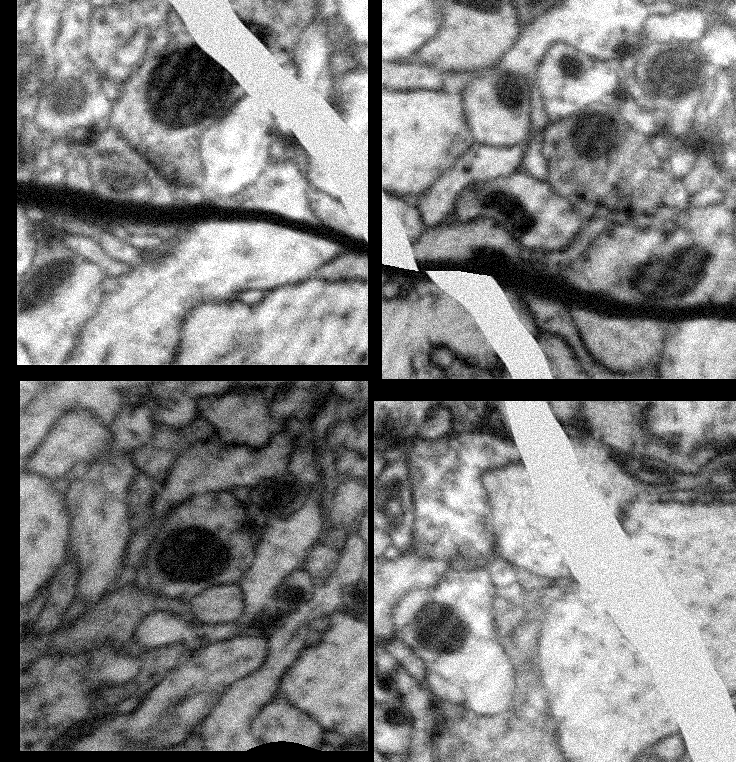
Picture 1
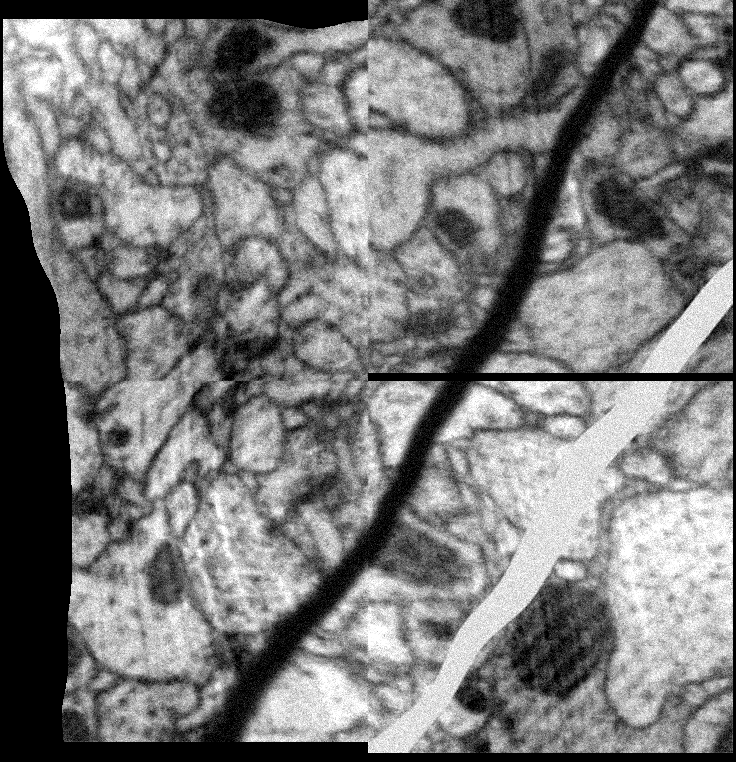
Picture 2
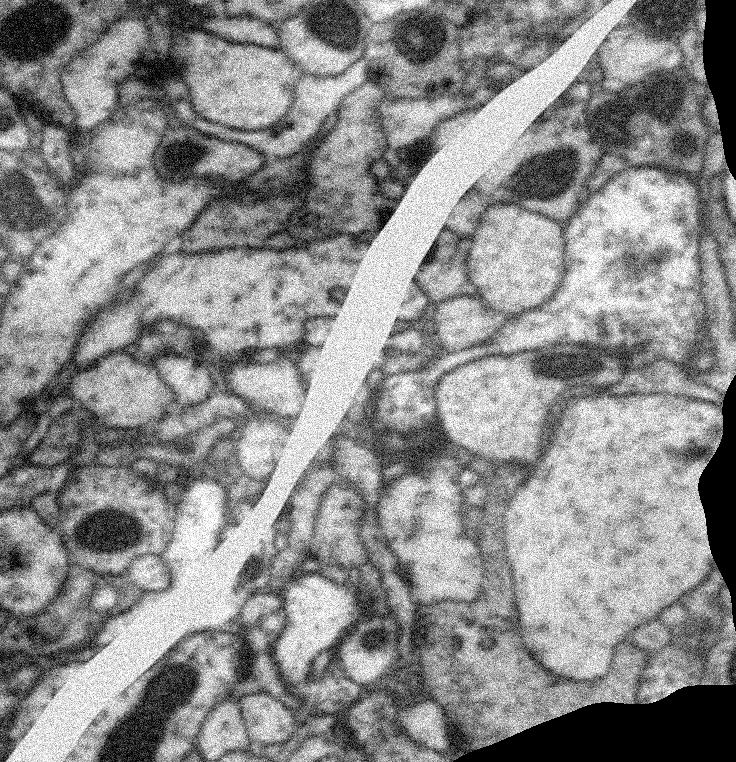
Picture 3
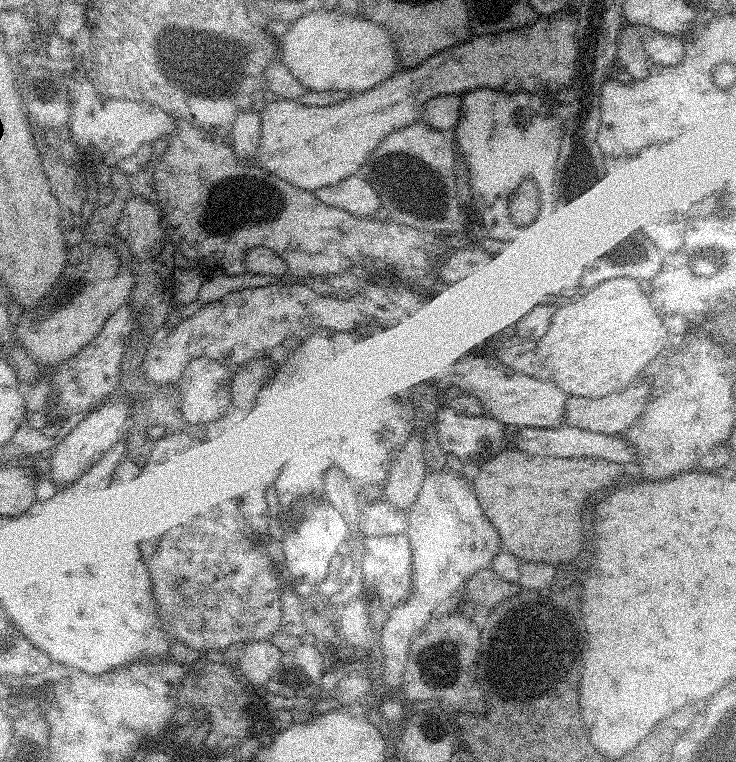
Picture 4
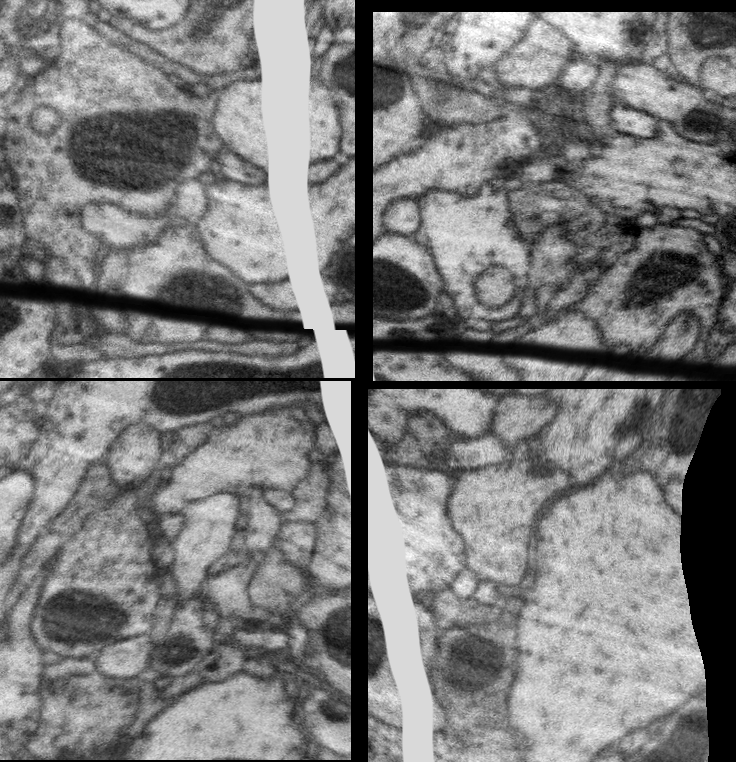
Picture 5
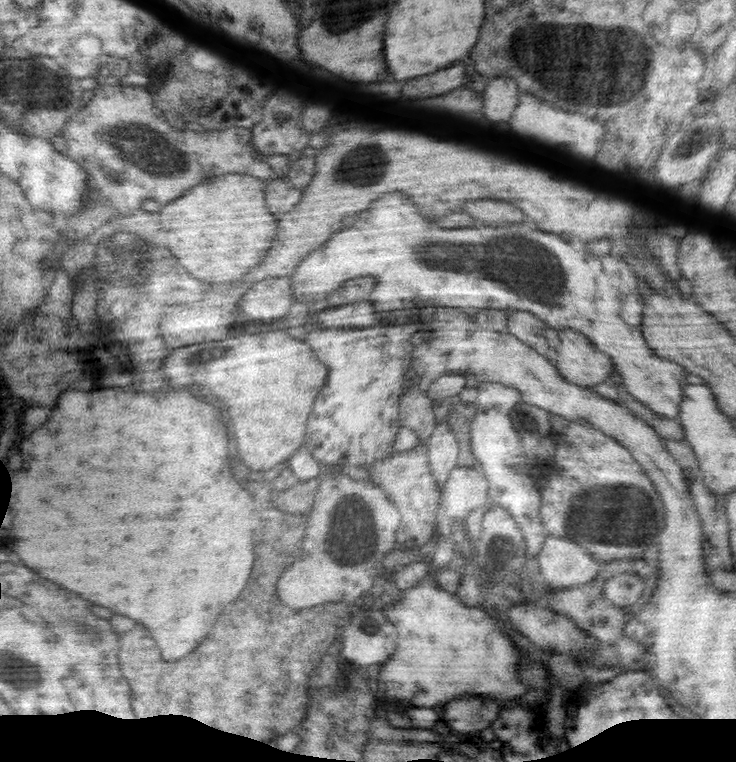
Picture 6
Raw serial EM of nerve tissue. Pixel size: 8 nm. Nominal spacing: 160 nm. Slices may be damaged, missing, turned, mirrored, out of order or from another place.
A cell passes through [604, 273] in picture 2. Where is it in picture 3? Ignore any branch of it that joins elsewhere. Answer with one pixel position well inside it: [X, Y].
[517, 258]

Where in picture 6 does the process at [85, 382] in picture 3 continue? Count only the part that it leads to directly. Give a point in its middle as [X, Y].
[581, 362]

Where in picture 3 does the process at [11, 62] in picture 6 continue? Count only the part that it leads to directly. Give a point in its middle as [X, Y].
[665, 106]

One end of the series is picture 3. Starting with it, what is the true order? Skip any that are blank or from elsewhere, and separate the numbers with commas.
3, 1, 6, 5, 4, 2

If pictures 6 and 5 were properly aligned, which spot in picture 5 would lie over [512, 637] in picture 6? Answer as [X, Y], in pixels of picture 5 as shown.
[170, 714]

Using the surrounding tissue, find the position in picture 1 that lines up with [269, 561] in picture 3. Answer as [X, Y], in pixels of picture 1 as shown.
[318, 589]

